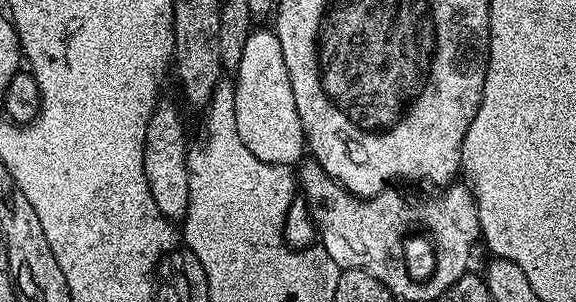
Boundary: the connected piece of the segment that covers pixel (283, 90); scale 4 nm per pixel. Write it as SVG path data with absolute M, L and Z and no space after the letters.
M254 29L248 34L242 61L234 72L234 86L236 88L234 117L238 121L238 137L242 137L242 145L246 145L246 149L250 149L250 153L254 153L254 157L258 157L258 161L263 163L272 163L283 167L299 164L306 155L304 126L298 117L298 109L294 105L294 85L290 85L286 57L282 57L282 45L278 41L275 30Z

